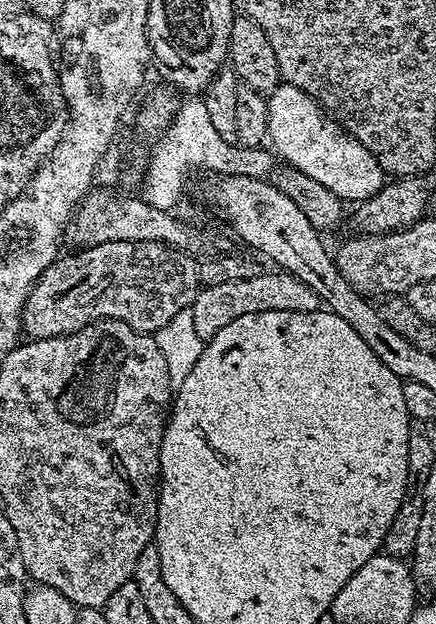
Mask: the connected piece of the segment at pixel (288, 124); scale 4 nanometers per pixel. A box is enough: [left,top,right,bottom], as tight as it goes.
[267,84,385,204]

